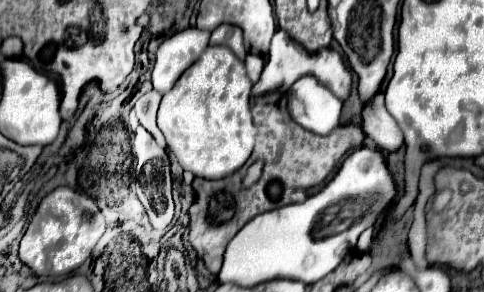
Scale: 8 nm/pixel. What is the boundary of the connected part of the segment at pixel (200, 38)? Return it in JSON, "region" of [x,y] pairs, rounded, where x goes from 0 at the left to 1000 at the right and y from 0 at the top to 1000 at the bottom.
{"region":[[[380,99],[347,127],[322,175],[322,216],[314,243],[318,305],[331,318],[351,312],[368,264],[430,161],[430,134],[434,113],[417,99]]]}

